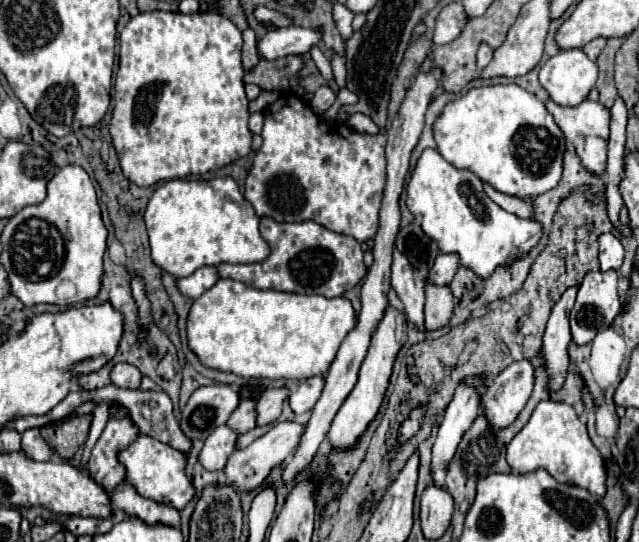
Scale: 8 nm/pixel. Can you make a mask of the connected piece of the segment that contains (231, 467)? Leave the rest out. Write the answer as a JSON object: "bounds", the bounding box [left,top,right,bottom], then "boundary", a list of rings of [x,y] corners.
{"bounds":[224,421,304,493],"boundary":[[[284,421],[284,423],[276,423],[266,435],[262,435],[260,439],[256,439],[252,445],[248,445],[246,449],[236,449],[232,451],[232,455],[228,457],[228,463],[224,467],[224,475],[226,475],[226,481],[230,485],[234,485],[240,493],[246,493],[246,491],[252,491],[252,489],[258,489],[266,477],[272,473],[272,469],[276,469],[278,465],[282,465],[296,449],[298,441],[300,441],[300,435],[304,431],[304,425],[302,423],[296,423],[296,421]]]}

